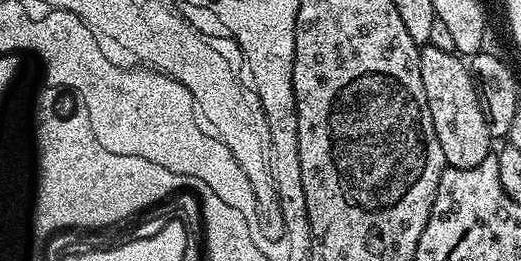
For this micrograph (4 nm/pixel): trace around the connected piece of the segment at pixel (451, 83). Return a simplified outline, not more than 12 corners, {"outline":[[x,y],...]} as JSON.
{"outline":[[422,50],[423,93],[446,164],[487,153],[469,68]]}

